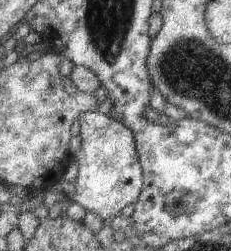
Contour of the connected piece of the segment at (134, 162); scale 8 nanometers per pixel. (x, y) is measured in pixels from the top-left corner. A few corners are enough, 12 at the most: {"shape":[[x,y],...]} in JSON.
{"shape":[[81,113],[70,202],[107,224],[136,204],[143,173],[134,132]]}

